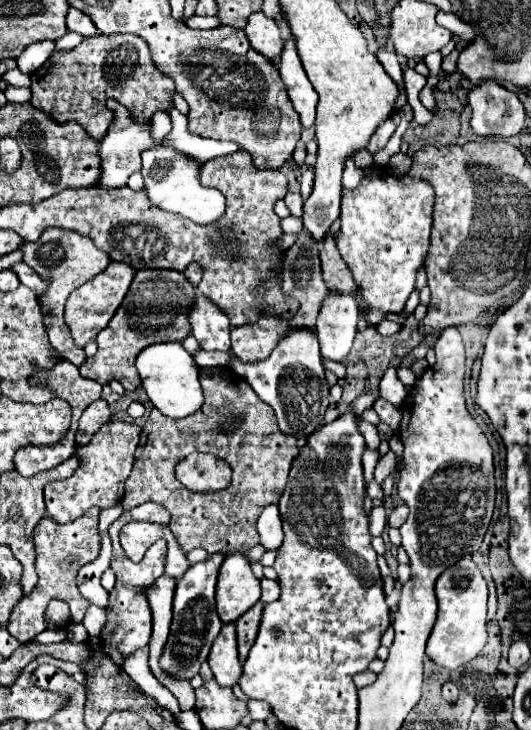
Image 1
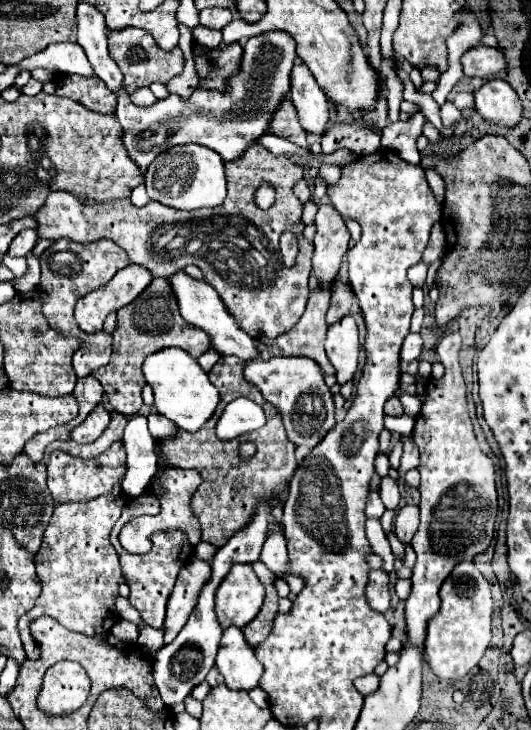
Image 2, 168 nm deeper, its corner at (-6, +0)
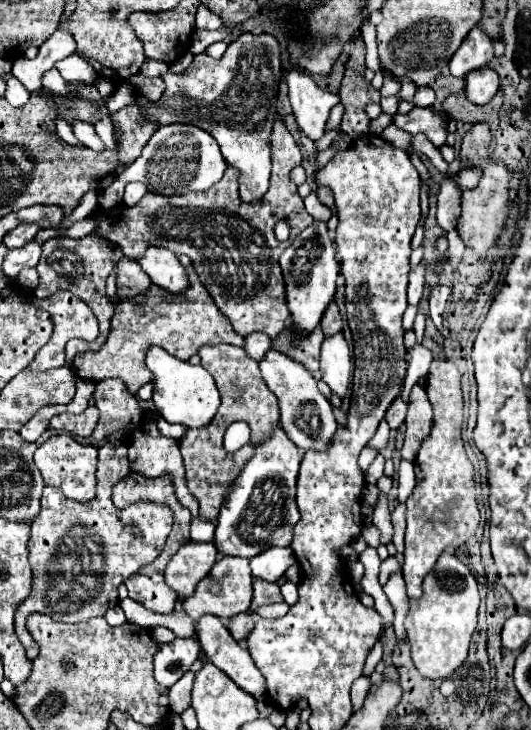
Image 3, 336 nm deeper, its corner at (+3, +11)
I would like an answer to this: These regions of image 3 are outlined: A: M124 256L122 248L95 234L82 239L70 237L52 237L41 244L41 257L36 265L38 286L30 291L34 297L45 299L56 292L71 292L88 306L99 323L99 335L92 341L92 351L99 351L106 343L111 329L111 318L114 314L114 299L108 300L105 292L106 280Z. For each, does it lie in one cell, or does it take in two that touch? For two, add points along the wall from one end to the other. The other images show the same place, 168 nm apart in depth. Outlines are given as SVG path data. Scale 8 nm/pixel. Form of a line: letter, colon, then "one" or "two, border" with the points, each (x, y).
A: one

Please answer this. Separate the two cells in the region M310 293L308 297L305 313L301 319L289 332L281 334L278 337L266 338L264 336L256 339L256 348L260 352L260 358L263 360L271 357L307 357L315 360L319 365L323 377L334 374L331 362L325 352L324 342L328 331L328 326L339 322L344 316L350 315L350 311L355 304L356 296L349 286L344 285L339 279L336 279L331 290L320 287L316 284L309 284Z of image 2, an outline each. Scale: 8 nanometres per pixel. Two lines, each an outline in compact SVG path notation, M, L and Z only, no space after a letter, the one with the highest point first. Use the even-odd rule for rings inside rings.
M336 279L331 289L331 299L326 315L327 325L331 326L339 322L344 316L350 315L355 304L356 296L349 286Z
M313 283L309 284L309 287L310 293L305 313L301 315L299 322L289 332L281 334L274 339L264 336L256 339L256 348L259 350L260 358L263 360L278 356L311 358L311 360L315 360L317 365L319 365L320 372L325 377L334 374L334 368L332 368L331 362L329 362L324 347L328 331L326 315L330 305L331 290Z

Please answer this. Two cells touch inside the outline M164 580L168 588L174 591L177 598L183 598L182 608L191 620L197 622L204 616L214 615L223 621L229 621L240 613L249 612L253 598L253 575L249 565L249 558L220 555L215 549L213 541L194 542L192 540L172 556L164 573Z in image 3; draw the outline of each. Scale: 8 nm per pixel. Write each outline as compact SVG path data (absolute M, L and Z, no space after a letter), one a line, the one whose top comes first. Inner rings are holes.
M190 540L186 545L182 545L168 562L164 573L166 585L176 593L177 598L185 599L191 596L219 556L213 541Z
M220 555L208 575L198 583L194 593L183 600L182 608L194 622L211 615L229 621L240 613L249 612L252 598L253 575L249 558Z

